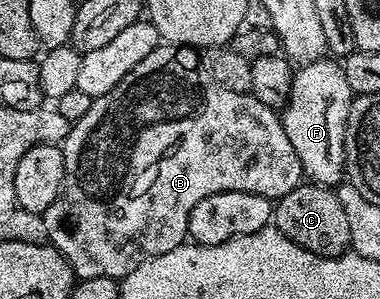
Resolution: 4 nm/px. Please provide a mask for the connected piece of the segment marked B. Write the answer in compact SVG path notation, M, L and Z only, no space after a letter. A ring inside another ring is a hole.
M162 43L114 91L106 91L106 95L93 100L90 111L82 115L82 119L71 122L68 136L62 142L64 150L64 162L66 171L64 172L64 186L54 199L51 207L42 214L48 232L47 244L54 246L66 259L66 263L71 267L73 274L77 278L85 277L114 277L123 279L130 275L142 263L154 259L158 255L166 255L166 251L174 251L174 247L185 244L188 237L188 220L190 211L194 211L194 206L202 203L206 195L218 195L226 191L242 191L243 193L253 193L279 199L286 196L294 187L302 184L304 168L290 143L290 139L284 130L284 122L278 116L277 110L266 107L252 93L239 93L238 91L226 91L210 76L204 68L201 54L197 50L186 45L169 45Z

